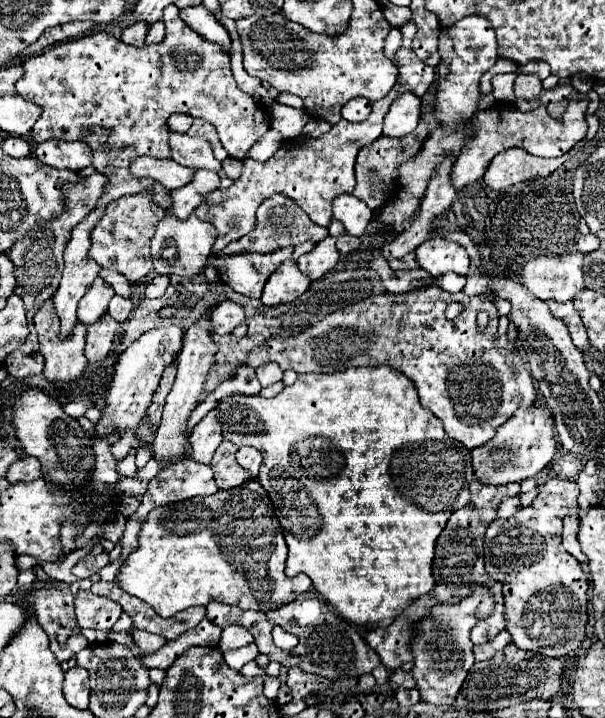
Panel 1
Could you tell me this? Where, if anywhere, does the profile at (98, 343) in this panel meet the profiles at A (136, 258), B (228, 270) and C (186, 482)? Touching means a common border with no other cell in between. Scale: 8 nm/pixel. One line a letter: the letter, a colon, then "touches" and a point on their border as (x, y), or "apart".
A: apart
B: apart
C: apart

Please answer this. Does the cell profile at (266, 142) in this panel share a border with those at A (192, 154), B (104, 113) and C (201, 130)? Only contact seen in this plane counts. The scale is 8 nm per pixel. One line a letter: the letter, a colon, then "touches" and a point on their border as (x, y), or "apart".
A: apart
B: touches (256, 142)
C: apart

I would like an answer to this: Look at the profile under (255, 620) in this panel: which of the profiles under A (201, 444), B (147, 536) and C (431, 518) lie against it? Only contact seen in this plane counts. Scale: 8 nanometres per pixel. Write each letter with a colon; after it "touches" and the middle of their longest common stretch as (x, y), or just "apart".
A: apart
B: touches (276, 608)
C: touches (335, 611)

